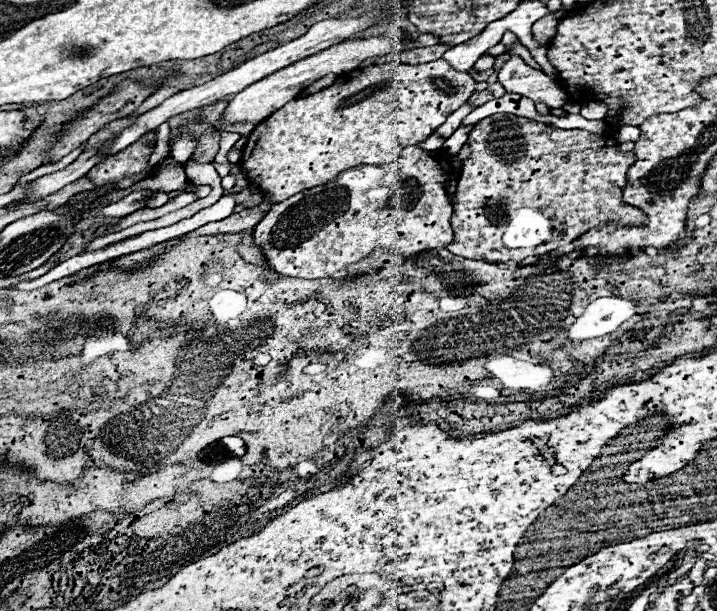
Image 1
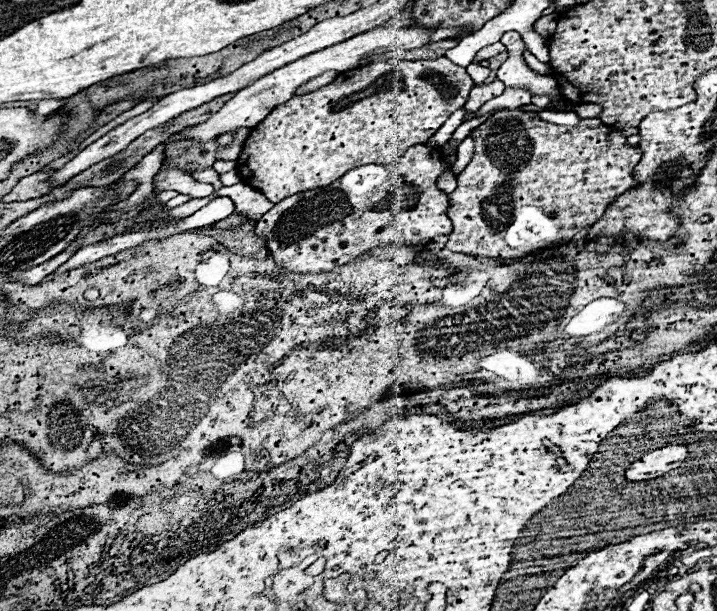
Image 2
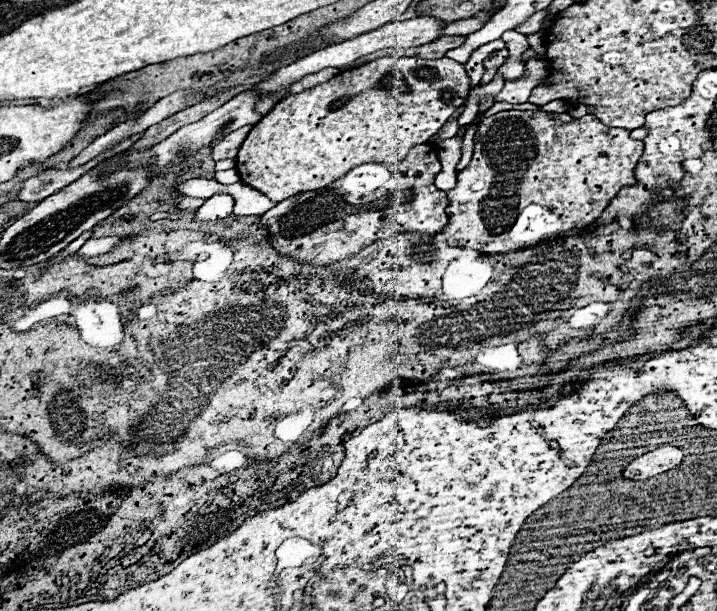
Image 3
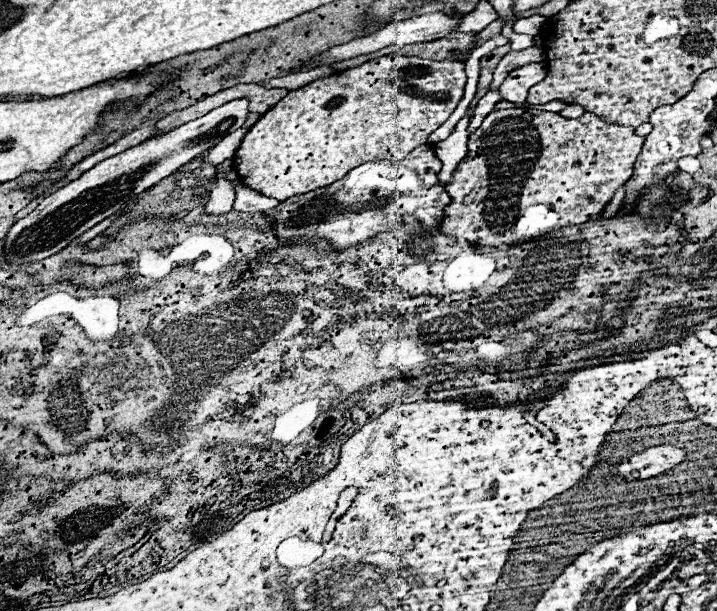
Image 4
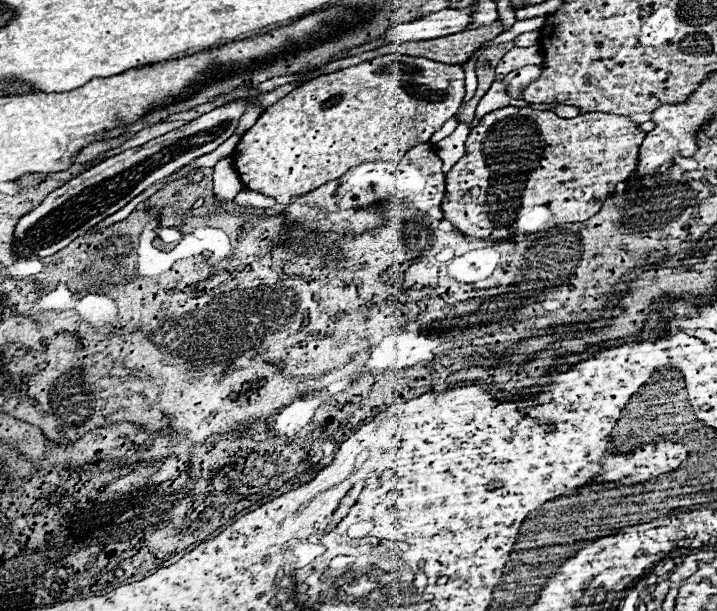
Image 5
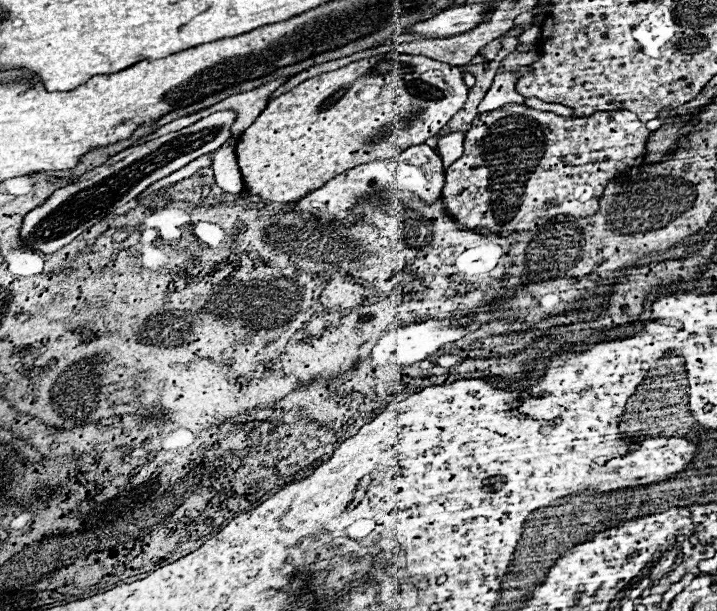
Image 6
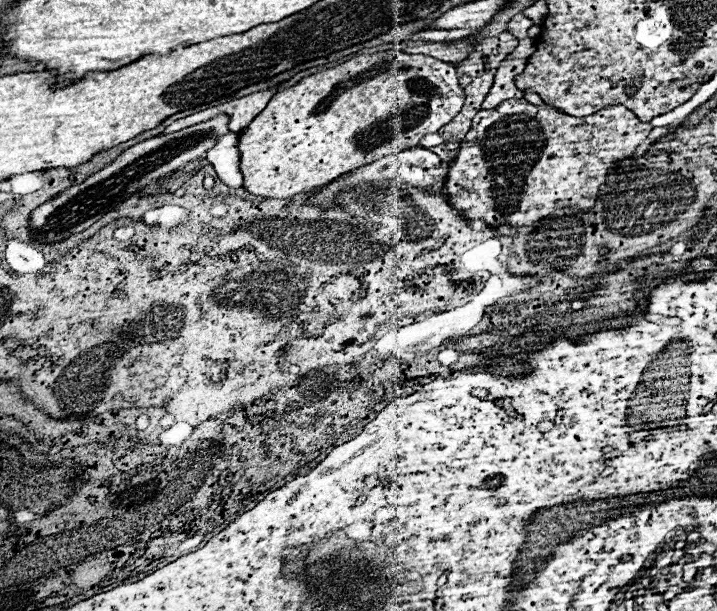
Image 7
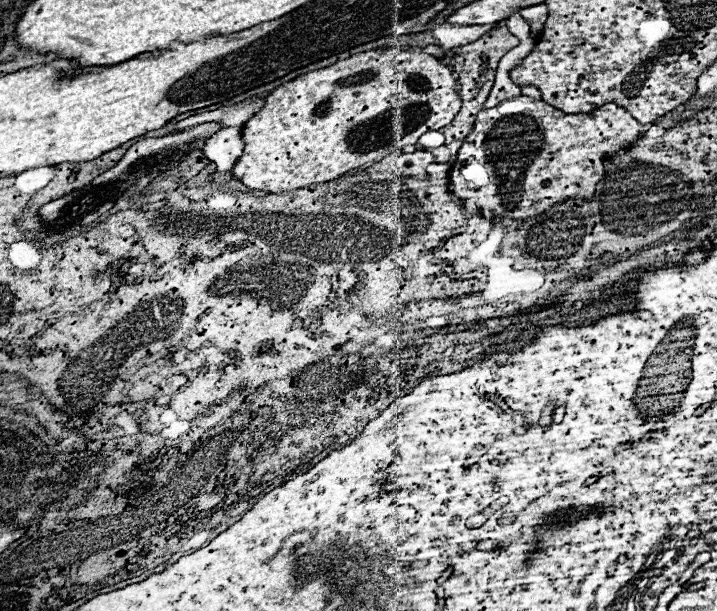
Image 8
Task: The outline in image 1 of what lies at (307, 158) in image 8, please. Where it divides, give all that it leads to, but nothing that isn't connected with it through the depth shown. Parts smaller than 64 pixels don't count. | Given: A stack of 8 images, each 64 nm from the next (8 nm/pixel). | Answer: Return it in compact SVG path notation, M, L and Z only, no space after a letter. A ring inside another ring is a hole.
M442 58L418 66L390 62L352 70L348 74L338 76L332 86L306 98L296 98L288 102L286 106L276 110L276 114L260 122L252 130L242 150L240 168L246 170L250 182L260 186L266 196L270 196L274 202L280 202L312 186L322 186L324 182L330 182L332 178L336 178L336 174L348 168L360 164L382 166L394 162L406 146L420 144L438 126L442 126L454 110L468 102L474 90L474 78L470 74L460 74L458 70L452 70Z

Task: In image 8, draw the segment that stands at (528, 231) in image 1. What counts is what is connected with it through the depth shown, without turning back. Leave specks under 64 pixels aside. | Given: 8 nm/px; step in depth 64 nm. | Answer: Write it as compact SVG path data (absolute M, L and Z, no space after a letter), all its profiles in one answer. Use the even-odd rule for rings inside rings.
M528 96L508 98L476 114L474 130L464 138L456 164L450 170L452 194L460 204L472 202L478 214L488 212L490 218L512 218L520 222L544 214L566 200L592 200L596 184L604 178L606 160L618 150L638 142L650 126L652 124L636 122L628 110L612 104L592 110L592 114L564 114L544 100L530 100Z

